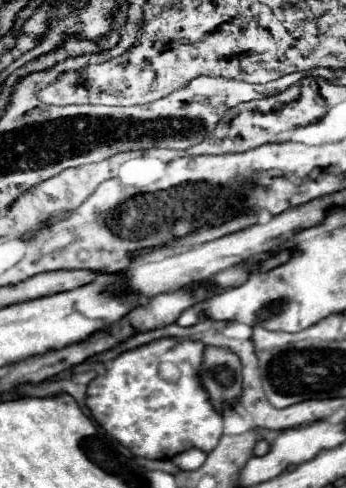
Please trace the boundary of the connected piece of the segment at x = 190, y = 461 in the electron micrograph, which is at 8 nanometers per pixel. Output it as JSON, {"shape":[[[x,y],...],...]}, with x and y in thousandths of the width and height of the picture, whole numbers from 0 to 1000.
{"shape":[[[566,918],[520,926],[520,930],[509,930],[497,939],[503,955],[514,955],[520,963],[566,963],[566,959],[578,959],[590,951],[590,943],[595,943],[595,926],[590,922],[566,922]]]}

